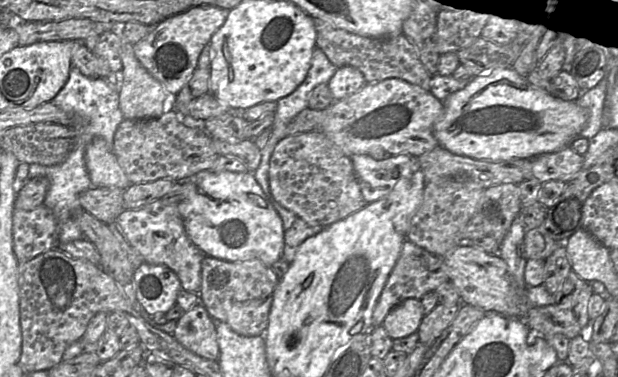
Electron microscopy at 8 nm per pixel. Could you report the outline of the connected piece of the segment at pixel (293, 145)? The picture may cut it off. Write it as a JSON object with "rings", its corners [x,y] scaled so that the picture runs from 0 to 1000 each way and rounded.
{"rings":[[[518,347],[469,358],[450,377],[437,419],[435,493],[451,541],[505,599],[531,602],[594,541],[568,419]]]}

